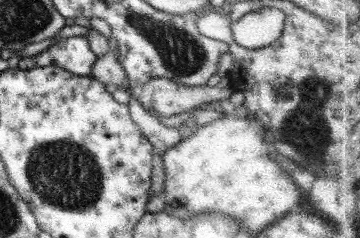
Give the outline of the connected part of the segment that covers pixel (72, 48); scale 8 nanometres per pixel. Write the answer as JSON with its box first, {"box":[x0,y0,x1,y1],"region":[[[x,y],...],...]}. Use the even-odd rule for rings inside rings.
{"box":[16,36,96,76],"region":[[[71,36],[58,39],[43,52],[29,58],[20,58],[16,67],[31,70],[33,67],[55,65],[77,76],[90,76],[96,57],[90,50],[85,36]]]}

